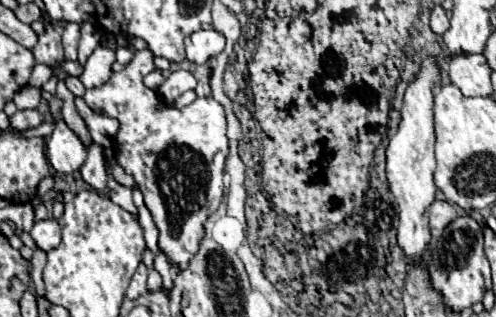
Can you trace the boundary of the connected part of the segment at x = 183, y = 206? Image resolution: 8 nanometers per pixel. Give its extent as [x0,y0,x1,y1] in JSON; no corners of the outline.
[84,50,228,268]

